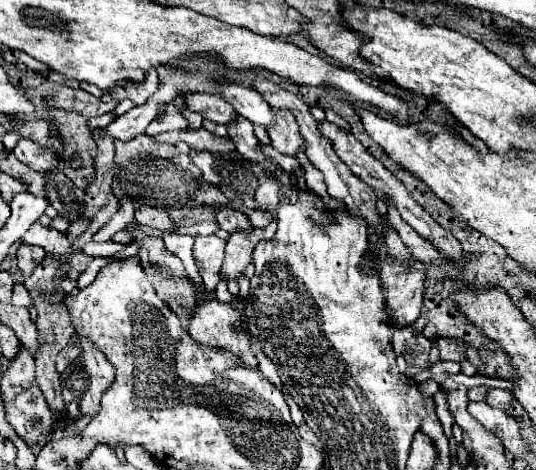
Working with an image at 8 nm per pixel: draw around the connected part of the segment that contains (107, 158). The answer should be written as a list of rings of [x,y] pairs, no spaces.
[[[99,128],[93,130],[93,136],[95,136],[95,142],[97,142],[97,156],[95,156],[95,174],[93,174],[93,182],[89,184],[87,192],[85,192],[85,200],[83,200],[83,214],[73,222],[67,229],[66,236],[68,239],[73,239],[70,243],[72,248],[82,250],[82,248],[92,240],[93,235],[101,230],[109,220],[111,216],[119,210],[119,200],[113,196],[111,192],[111,180],[113,180],[113,174],[115,174],[115,164],[113,164],[113,156],[115,156],[115,150],[113,150],[113,138],[103,134]]]

